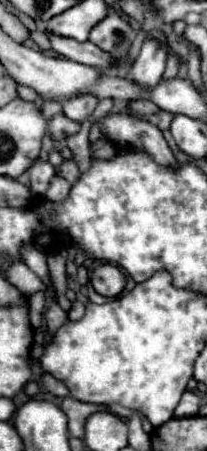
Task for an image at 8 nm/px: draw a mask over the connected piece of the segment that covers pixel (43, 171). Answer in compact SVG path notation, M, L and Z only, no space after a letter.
M35 160L31 166L29 166L29 178L31 178L31 192L33 196L45 196L45 190L49 186L49 180L55 176L55 168L49 164L49 162L43 162L43 160Z

